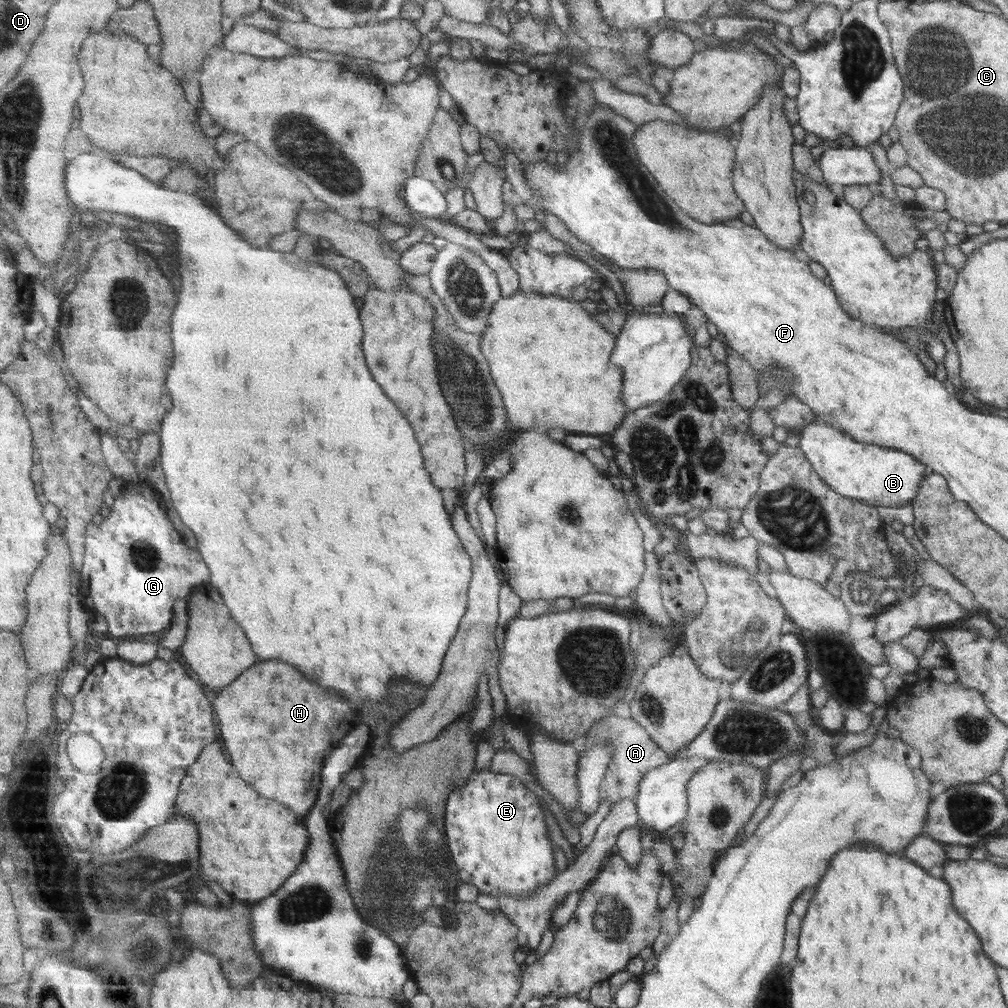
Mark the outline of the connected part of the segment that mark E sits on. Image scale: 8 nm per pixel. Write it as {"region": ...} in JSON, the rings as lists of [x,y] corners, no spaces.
{"region":[[[491,768],[474,771],[463,787],[451,791],[445,811],[445,828],[452,859],[463,883],[473,883],[481,893],[499,898],[503,893],[525,897],[553,880],[559,873],[553,856],[556,845],[547,835],[547,824],[538,798],[523,779],[491,771]]]}

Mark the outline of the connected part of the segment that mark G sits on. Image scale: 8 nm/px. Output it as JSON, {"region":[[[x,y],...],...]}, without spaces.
{"region":[[[144,493],[131,498],[118,496],[109,516],[99,525],[88,527],[85,560],[80,572],[80,594],[87,600],[93,615],[103,616],[107,620],[109,637],[120,641],[168,629],[175,602],[187,601],[197,586],[211,583],[211,570],[203,562],[201,552],[189,548],[181,536],[167,518],[167,510],[161,506],[161,502]]]}

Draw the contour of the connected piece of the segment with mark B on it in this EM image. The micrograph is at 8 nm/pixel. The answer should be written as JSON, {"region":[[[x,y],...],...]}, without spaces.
{"region":[[[819,420],[811,421],[799,431],[799,449],[818,477],[840,496],[873,507],[901,507],[917,495],[924,480],[925,465],[909,453],[854,441],[845,431]]]}

